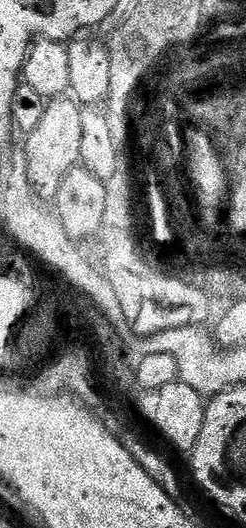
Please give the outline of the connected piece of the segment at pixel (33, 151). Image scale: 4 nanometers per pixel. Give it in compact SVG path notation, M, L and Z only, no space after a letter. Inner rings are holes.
M59 97L47 102L40 126L32 129L32 133L25 136L28 181L43 201L53 200L69 171L79 166L80 145L84 142L83 114L83 108L73 98Z

